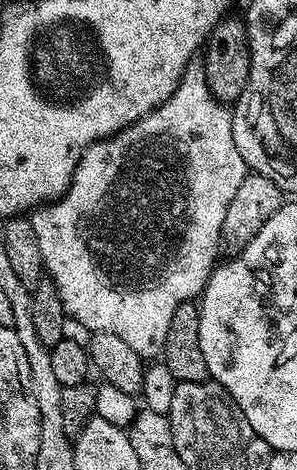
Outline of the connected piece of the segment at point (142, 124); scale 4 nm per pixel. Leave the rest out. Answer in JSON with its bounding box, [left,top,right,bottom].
[31,60,247,360]

